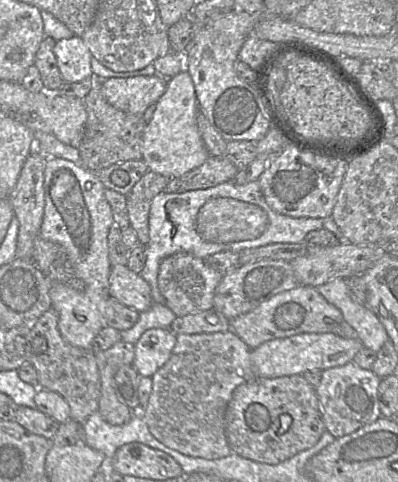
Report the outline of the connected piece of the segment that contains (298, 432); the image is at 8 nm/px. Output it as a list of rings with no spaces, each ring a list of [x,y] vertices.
[[[303,375],[255,377],[239,385],[228,403],[225,422],[233,453],[269,465],[313,447],[326,430],[316,388]]]

